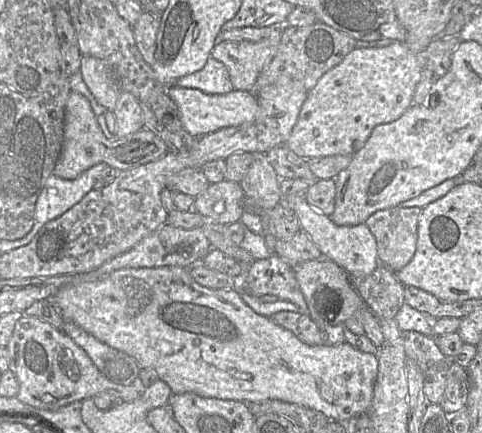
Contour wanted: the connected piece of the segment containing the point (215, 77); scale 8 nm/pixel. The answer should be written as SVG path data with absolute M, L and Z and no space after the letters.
M211 56L201 70L179 78L175 84L184 88L196 88L206 94L226 94L234 90L227 67Z

